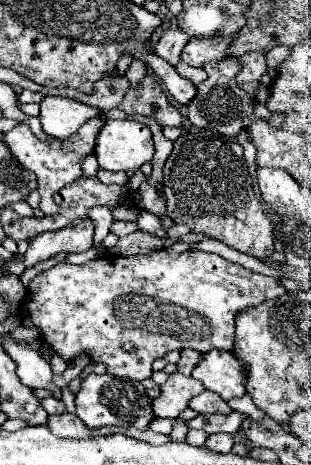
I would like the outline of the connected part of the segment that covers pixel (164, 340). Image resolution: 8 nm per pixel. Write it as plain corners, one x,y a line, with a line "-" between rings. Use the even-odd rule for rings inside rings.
155,250
143,256
99,256
81,266
59,262
33,278
27,296
19,306
19,316
25,326
39,328
43,340
65,362
73,362
77,356
87,354
93,362
103,362
113,376
147,380
153,374
151,364
171,350
191,348
201,354
211,350
233,350
235,312
247,306
253,308
283,292
285,288
275,278
231,264
219,254
201,250
185,250
179,254
-
125,342
131,342
133,350
125,350

